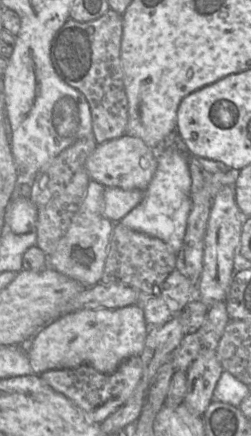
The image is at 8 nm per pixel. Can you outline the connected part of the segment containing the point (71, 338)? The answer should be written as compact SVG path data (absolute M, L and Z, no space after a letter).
M140 304L63 315L38 330L29 342L27 356L32 373L90 365L102 374L112 374L126 359L140 356L149 329Z

